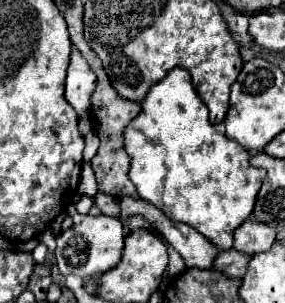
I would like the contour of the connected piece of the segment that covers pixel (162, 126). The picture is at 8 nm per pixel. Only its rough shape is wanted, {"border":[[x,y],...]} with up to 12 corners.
{"border":[[187,69],[125,129],[141,199],[221,251],[267,175]]}

